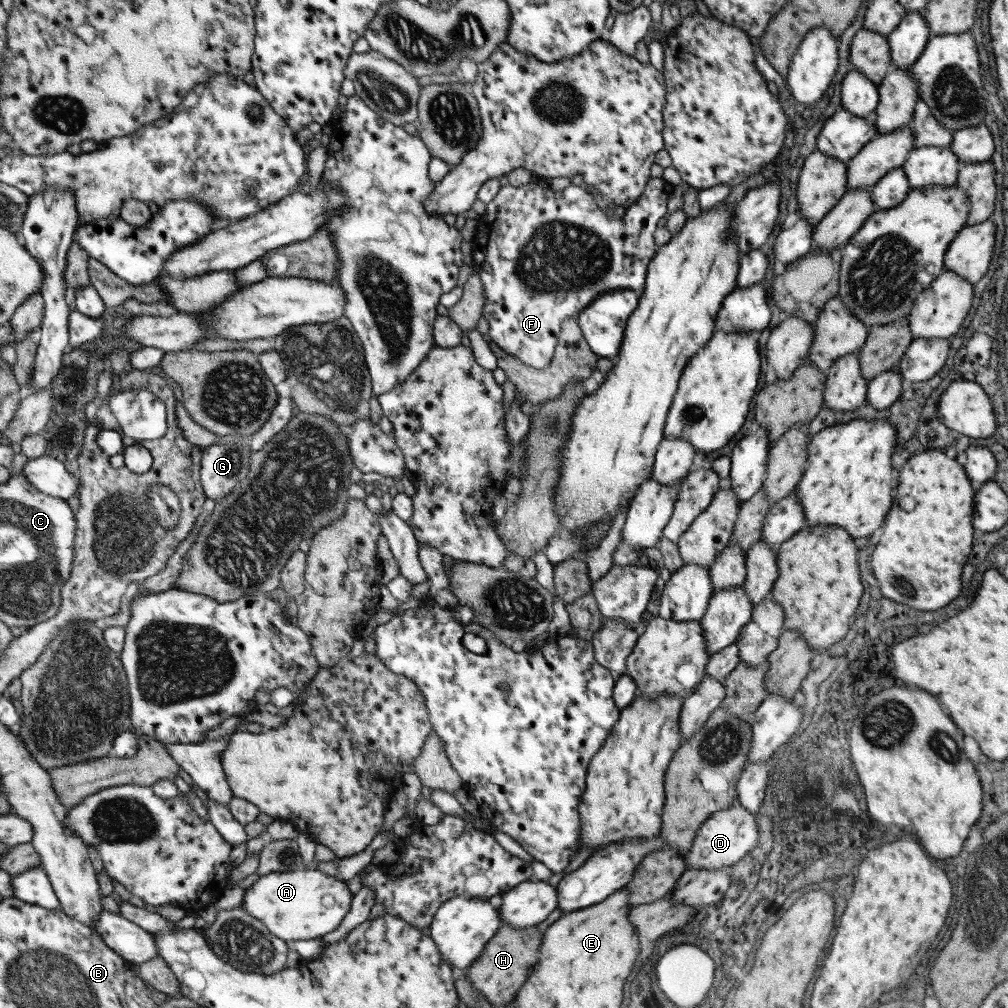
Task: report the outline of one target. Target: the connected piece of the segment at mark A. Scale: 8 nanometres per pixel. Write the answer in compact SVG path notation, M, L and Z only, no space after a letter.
M298 869L293 872L270 872L260 876L250 887L242 892L242 909L253 918L260 920L267 930L283 941L311 940L320 938L327 932L337 928L339 922L348 911L353 894L344 886L344 880L327 876L318 869Z

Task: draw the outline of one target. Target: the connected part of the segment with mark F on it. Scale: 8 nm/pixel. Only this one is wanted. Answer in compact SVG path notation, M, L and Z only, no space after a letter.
M661 177L650 178L643 189L643 192L637 197L637 200L630 204L627 209L622 210L618 215L605 213L601 211L593 195L583 186L568 185L562 190L555 190L551 185L541 188L537 183L527 183L521 186L509 186L503 184L499 187L497 194L485 203L485 212L481 214L481 218L477 220L474 239L470 241L472 254L472 270L479 276L483 285L485 295L485 304L481 316L488 322L488 335L499 349L503 352L515 357L517 361L527 364L530 368L545 368L551 356L553 355L555 345L557 344L557 335L560 331L561 321L569 317L575 318L578 312L588 305L597 296L603 295L604 291L612 291L613 289L626 288L633 290L642 290L646 275L648 262L653 258L657 246L653 243L653 231L664 221L668 211L666 210L666 200L669 196L671 186L669 186Z

